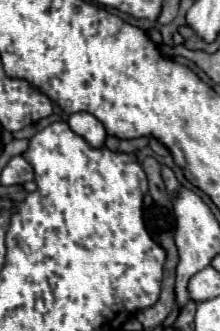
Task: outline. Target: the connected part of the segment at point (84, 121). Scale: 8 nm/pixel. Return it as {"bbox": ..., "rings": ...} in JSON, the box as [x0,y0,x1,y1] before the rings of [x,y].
{"bbox":[68,112,106,148],"rings":[[[76,112],[76,114],[72,114],[68,118],[68,124],[70,124],[70,128],[76,134],[84,136],[88,140],[88,144],[92,144],[94,148],[102,148],[104,146],[106,130],[104,130],[102,122],[96,116],[92,116],[88,112]]]}

